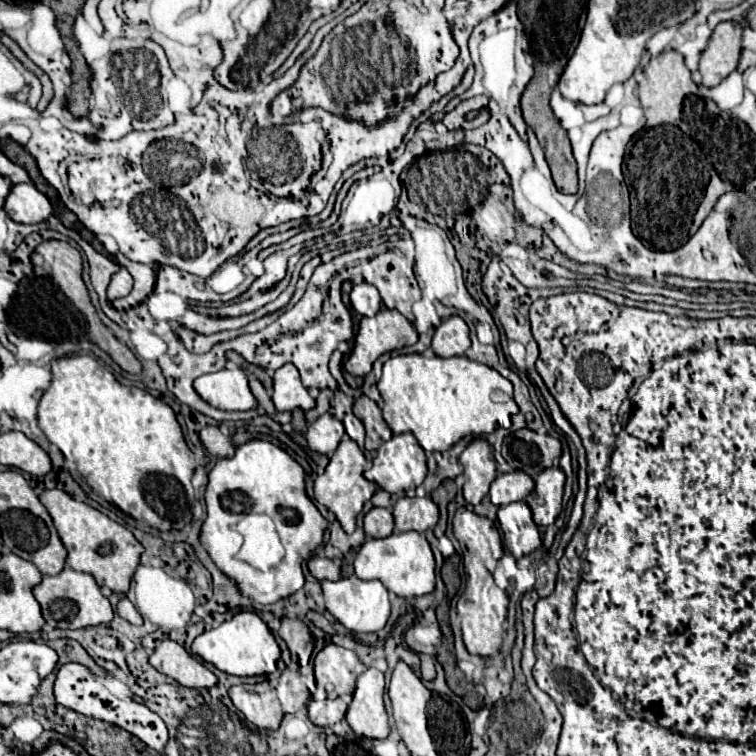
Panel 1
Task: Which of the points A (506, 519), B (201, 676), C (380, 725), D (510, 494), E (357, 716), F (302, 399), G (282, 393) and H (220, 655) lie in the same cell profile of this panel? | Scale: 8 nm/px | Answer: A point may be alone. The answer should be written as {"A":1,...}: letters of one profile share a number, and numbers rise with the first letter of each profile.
{"A":1,"B":2,"C":3,"D":4,"E":3,"F":5,"G":5,"H":6}

